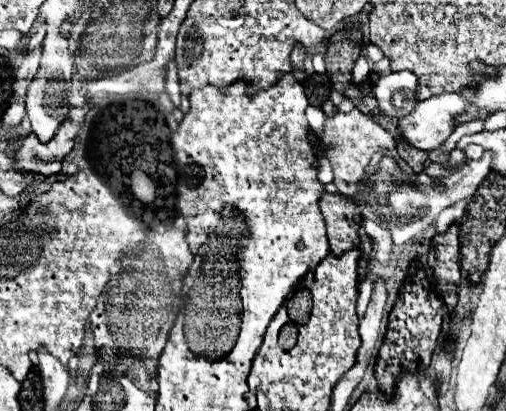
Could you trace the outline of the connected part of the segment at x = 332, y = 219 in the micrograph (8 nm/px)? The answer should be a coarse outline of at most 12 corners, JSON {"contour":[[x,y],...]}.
{"contour":[[323,195],[331,253],[341,257],[361,243],[363,221],[349,197]]}

